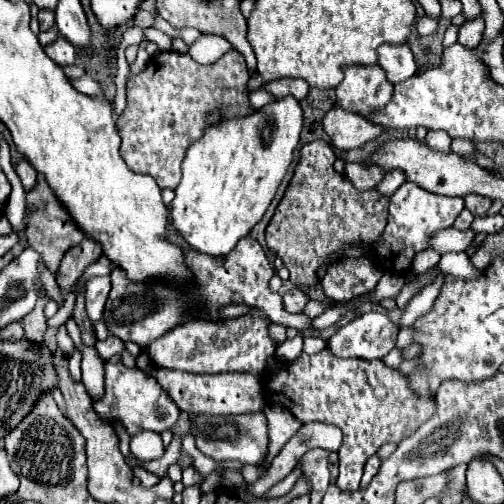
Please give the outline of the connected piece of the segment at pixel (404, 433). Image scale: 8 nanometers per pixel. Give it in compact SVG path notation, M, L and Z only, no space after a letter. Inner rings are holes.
M328 347L316 355L302 353L298 359L284 363L272 373L266 369L260 375L268 405L280 405L290 411L300 423L332 423L342 435L338 487L356 491L368 457L384 443L400 443L412 435L436 411L434 395L416 395L406 375L388 367L384 361L360 361L360 357L332 357Z

